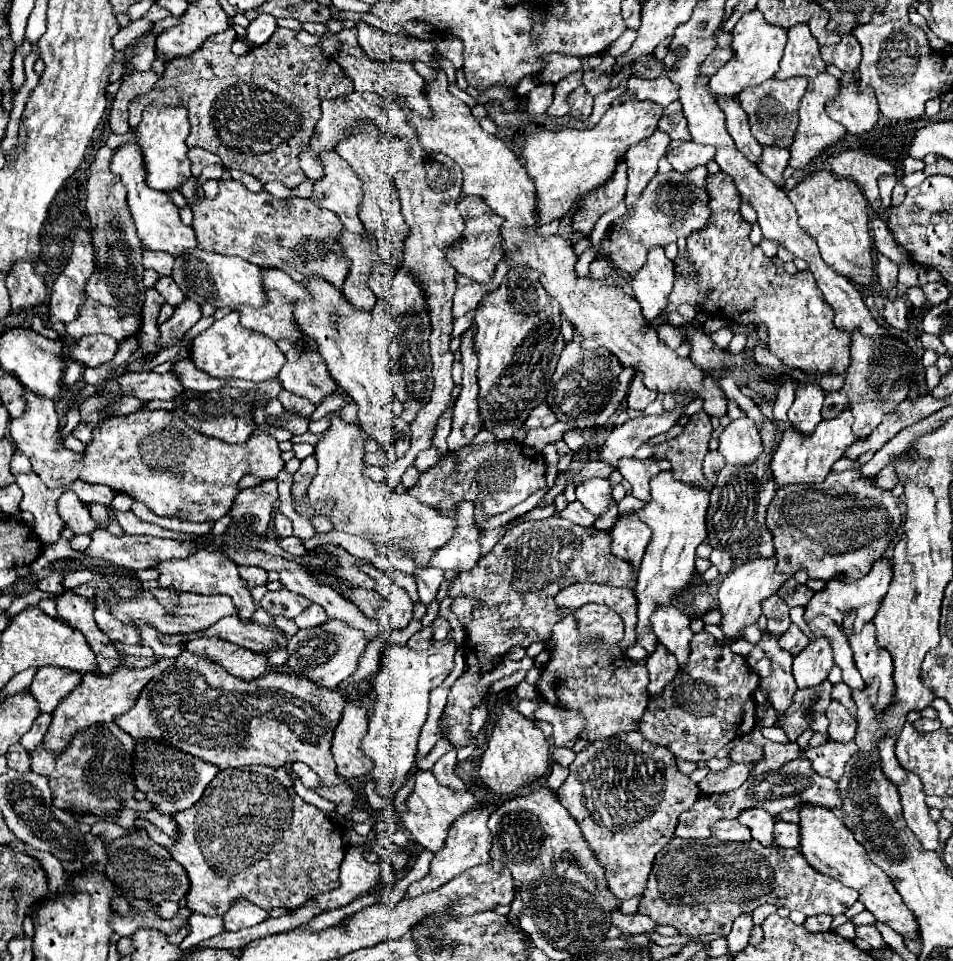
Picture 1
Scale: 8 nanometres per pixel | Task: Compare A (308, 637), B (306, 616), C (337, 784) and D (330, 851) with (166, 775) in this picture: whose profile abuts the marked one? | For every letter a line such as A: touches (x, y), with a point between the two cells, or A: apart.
A: apart
B: apart
C: touches (180, 752)
D: touches (200, 797)

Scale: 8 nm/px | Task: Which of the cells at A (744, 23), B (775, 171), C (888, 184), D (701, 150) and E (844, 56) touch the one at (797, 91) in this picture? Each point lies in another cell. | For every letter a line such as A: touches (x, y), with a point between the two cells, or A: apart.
A: touches (754, 85)
B: touches (776, 146)
C: apart
D: apart
E: apart

